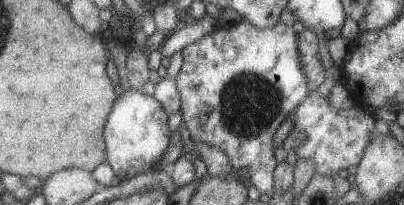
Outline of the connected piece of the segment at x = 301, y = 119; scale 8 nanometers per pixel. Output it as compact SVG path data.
M312 91L294 110L296 113L294 129L306 134L306 140L296 150L297 155L314 161L315 172L336 177L342 169L348 166L358 166L362 160L366 146L373 140L376 130L374 128L375 117L371 112L362 110L361 107L346 110L334 110L327 97L319 92Z

